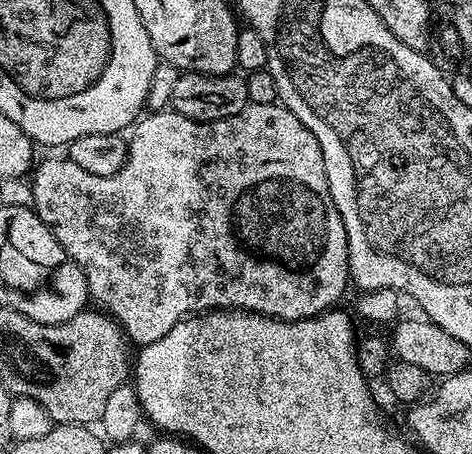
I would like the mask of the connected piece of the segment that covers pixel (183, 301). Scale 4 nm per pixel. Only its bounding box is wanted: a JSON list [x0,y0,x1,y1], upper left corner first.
[30,102,351,345]

